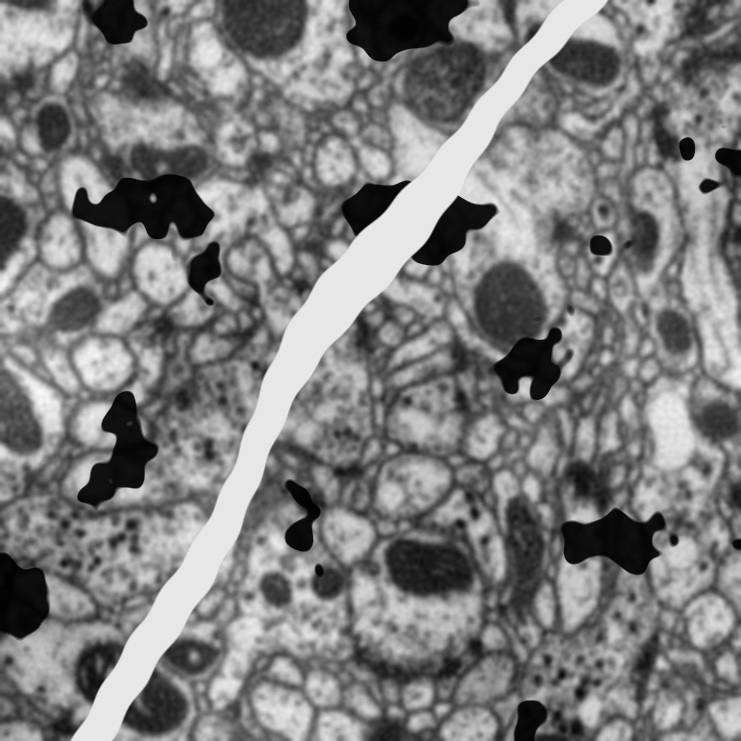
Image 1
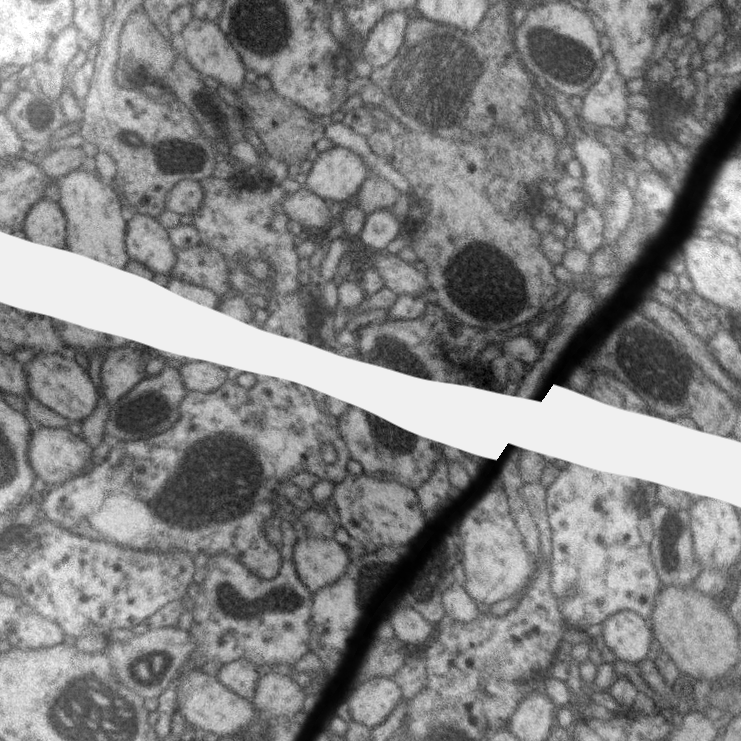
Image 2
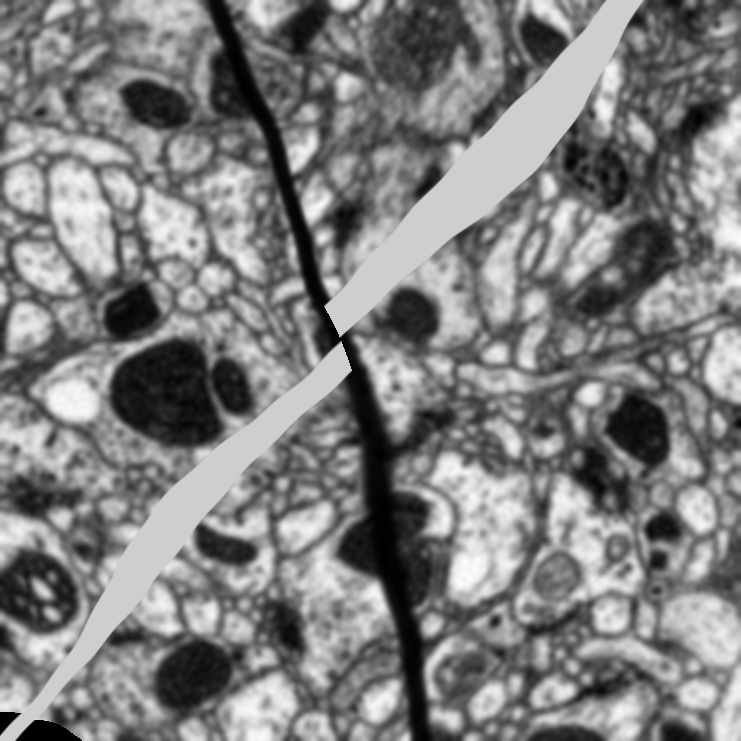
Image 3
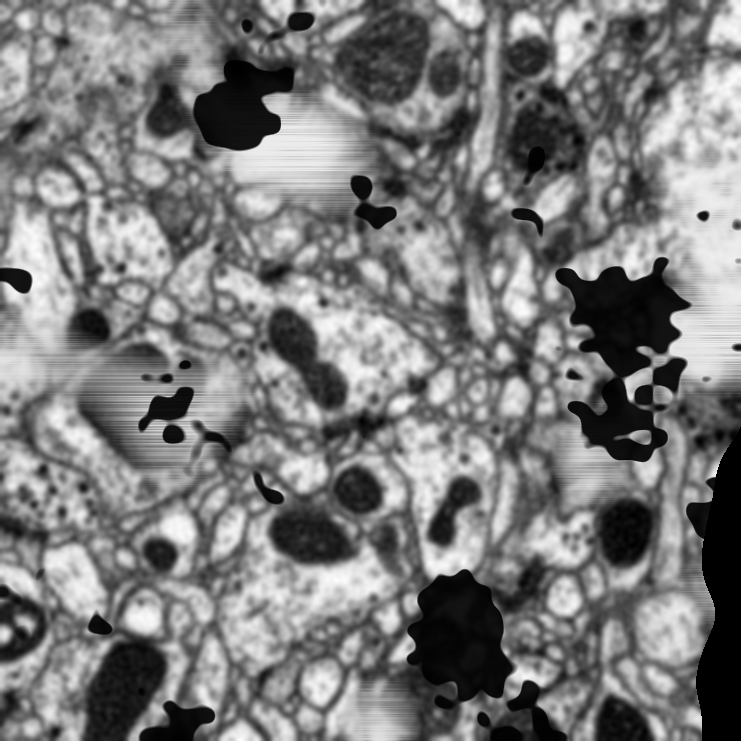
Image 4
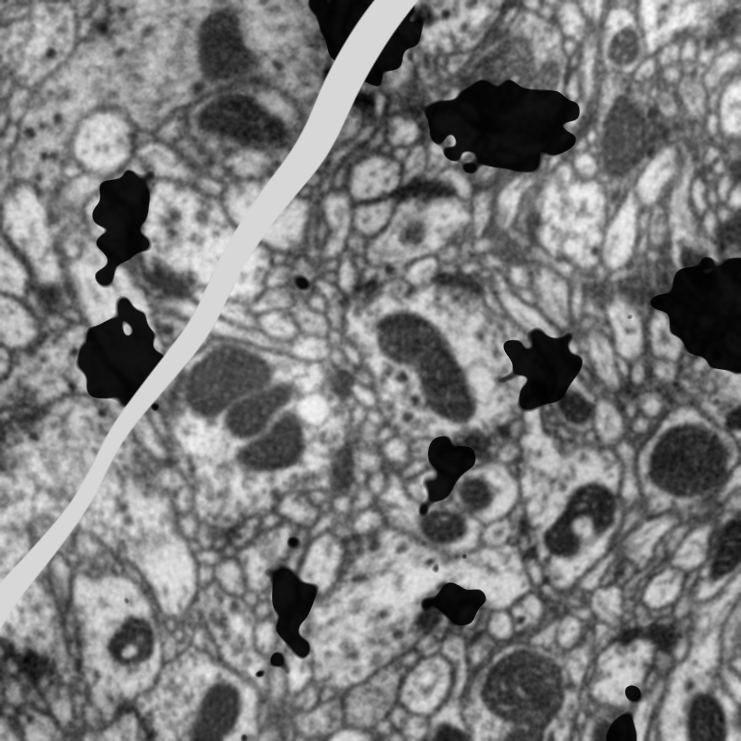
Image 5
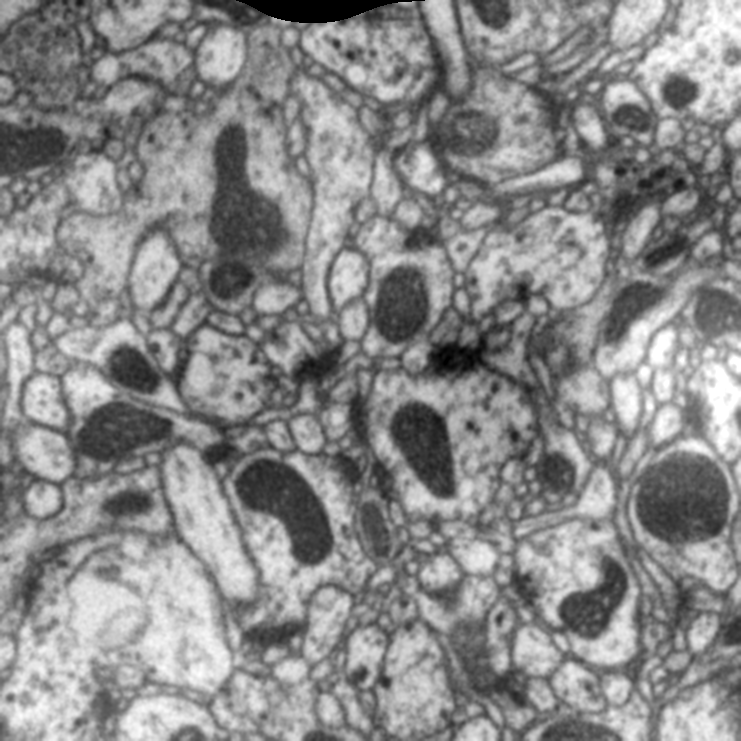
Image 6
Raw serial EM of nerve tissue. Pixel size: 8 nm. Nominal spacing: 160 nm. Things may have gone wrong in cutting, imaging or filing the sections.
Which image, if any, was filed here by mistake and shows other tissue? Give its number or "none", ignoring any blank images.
none

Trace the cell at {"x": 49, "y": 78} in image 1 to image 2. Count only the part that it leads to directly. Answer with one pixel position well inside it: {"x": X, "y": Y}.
{"x": 50, "y": 71}

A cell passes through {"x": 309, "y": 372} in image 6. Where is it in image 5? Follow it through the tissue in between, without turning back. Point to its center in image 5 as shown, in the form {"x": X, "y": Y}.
{"x": 283, "y": 224}

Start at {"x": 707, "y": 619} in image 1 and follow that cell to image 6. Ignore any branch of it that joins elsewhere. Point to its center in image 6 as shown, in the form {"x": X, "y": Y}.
{"x": 705, "y": 627}

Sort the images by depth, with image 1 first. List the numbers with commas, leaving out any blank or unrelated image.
1, 2, 3, 4, 5, 6

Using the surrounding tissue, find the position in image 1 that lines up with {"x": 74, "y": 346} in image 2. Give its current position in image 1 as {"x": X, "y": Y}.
{"x": 108, "y": 308}

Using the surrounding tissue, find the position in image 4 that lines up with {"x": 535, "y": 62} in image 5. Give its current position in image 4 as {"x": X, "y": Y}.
{"x": 430, "y": 49}

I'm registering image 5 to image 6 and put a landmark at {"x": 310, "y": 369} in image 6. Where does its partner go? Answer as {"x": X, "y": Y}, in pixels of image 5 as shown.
{"x": 312, "y": 265}

